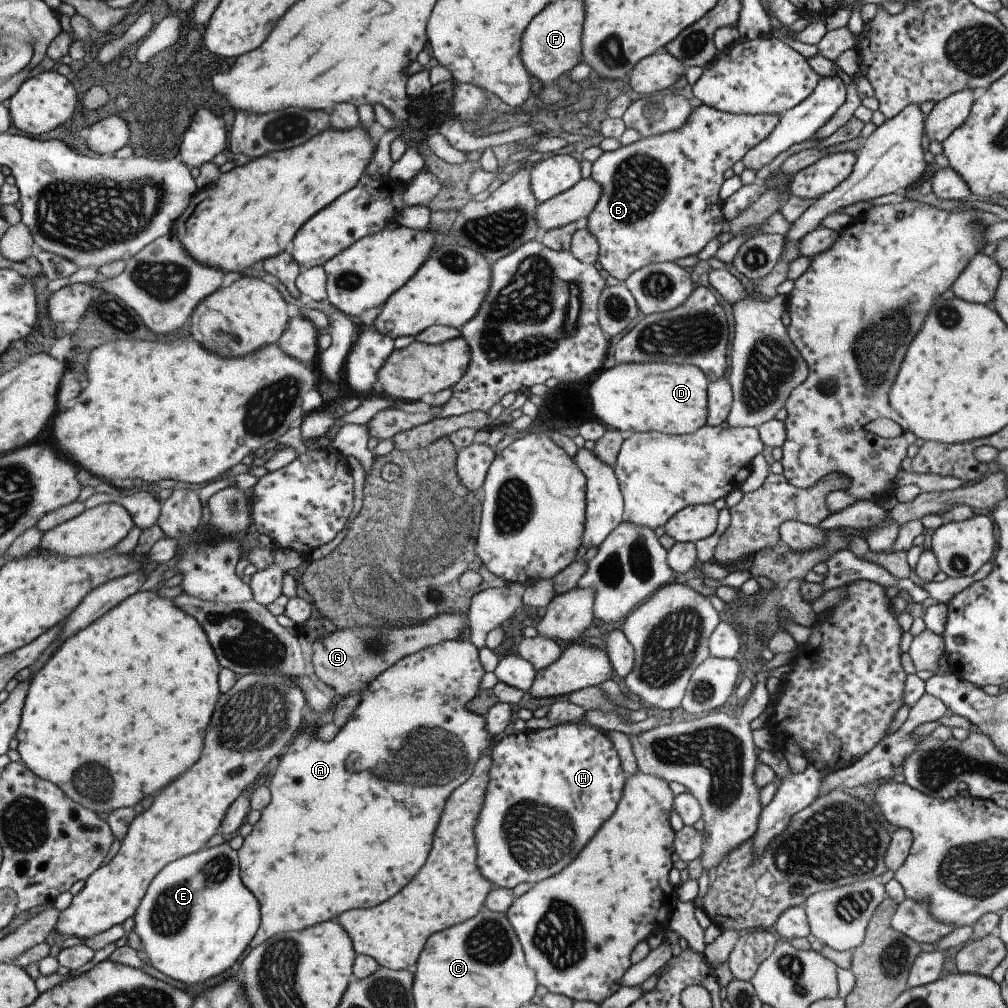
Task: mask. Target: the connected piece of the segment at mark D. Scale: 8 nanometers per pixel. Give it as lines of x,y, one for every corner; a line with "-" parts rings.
617,364
597,372
588,396
595,419
624,435
651,431
686,435
706,424
708,383
703,372
691,364

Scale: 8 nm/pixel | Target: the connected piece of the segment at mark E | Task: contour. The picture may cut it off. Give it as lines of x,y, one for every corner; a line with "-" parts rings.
225,842
199,849
161,868
151,879
132,917
132,931
141,941
142,955
148,965
187,986
207,982
211,976
221,976
231,968
243,956
260,923
257,899
243,886
239,876
237,851

